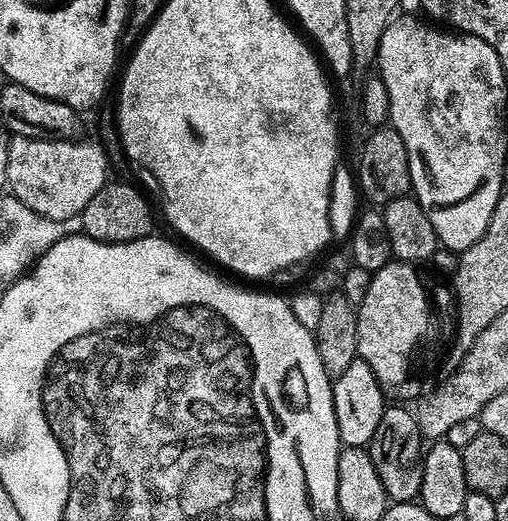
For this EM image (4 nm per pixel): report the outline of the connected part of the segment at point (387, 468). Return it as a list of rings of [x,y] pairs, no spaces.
[[[392,403],[385,408],[382,420],[378,423],[378,431],[374,431],[370,442],[374,471],[378,471],[378,479],[382,479],[382,487],[392,503],[416,501],[419,498],[426,452],[417,414],[396,404],[400,403]]]

